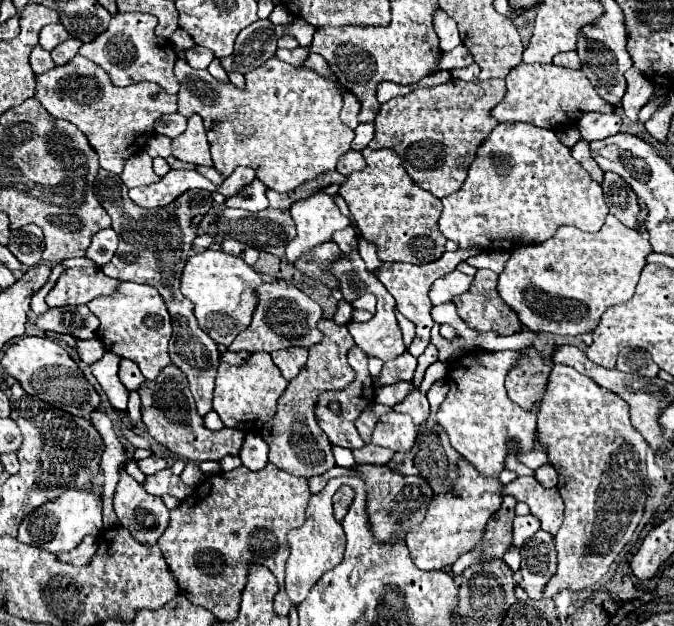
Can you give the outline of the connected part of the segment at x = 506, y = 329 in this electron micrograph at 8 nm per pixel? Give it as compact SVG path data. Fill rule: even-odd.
M476 270L476 276L470 284L470 288L452 298L452 302L458 308L458 316L468 324L468 328L476 330L476 332L496 332L500 336L508 336L508 334L516 334L522 330L522 324L516 316L514 310L508 308L508 304L498 296L496 292L496 272L492 270Z

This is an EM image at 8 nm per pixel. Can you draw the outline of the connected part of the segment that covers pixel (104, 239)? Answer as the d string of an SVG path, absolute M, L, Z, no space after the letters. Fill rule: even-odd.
M104 228L94 234L92 244L86 252L86 258L94 260L98 264L98 268L102 268L104 264L108 264L112 260L116 246L118 246L118 234L112 228Z

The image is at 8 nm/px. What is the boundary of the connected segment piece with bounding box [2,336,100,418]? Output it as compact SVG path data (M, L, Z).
M24 336L22 340L18 340L16 344L12 344L6 350L6 354L2 358L2 366L4 366L6 374L16 378L28 394L42 396L44 402L48 402L50 406L56 406L74 416L86 418L100 404L100 396L96 394L94 386L84 378L84 374L76 366L76 362L70 358L68 350L50 338Z

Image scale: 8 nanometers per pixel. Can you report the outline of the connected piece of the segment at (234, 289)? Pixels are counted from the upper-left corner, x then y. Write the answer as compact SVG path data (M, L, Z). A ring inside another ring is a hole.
M204 250L194 258L188 258L182 278L180 278L180 292L194 304L194 316L198 326L216 342L228 346L252 320L252 310L256 306L254 288L260 286L262 276L254 272L242 258Z

